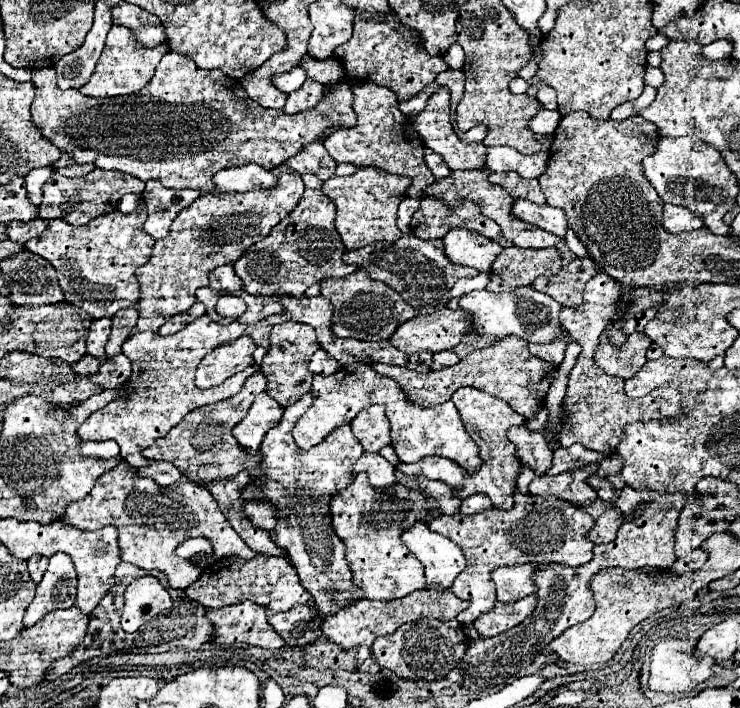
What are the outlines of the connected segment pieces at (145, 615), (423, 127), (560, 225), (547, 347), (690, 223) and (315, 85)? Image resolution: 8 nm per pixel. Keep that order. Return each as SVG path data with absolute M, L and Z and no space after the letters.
M141 576L125 590L125 606L121 616L121 626L125 632L135 632L155 614L169 610L173 600L163 584L155 576Z
M441 88L435 94L429 96L427 106L413 116L413 126L415 130L423 136L423 142L427 148L431 148L433 152L437 152L451 170L471 170L471 168L485 168L485 144L483 142L475 142L475 144L465 144L465 140L459 140L459 136L455 134L451 122L449 122L449 88Z
M515 200L511 214L523 222L539 226L561 238L565 236L567 220L565 220L565 212L559 208L551 208L549 204L531 204L529 200Z
M563 332L563 336L557 336L551 344L529 344L529 352L541 360L547 360L555 366L563 362L565 350L567 350L567 340L573 340L569 332Z
M665 204L661 222L663 222L663 228L673 234L685 232L685 230L699 230L705 226L703 216L695 216L695 212L675 204Z
M305 80L303 88L297 88L295 92L291 92L291 96L287 96L287 104L283 106L283 112L295 114L309 110L319 102L321 96L323 96L323 84L315 80Z

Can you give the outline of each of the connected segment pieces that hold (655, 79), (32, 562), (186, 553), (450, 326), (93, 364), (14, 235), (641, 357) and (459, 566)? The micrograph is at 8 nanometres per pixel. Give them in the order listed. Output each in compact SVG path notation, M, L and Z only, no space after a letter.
M647 66L647 72L645 72L645 84L653 86L653 88L659 88L663 84L663 72L659 68L653 68L653 66Z
M31 556L29 558L29 576L35 584L41 580L45 568L47 568L47 558L43 558L43 556Z
M191 538L191 540L185 540L185 542L181 544L181 548L175 550L175 554L181 556L181 558L191 558L191 556L195 556L195 554L205 554L205 550L207 550L209 556L215 556L213 550L211 550L211 542L209 542L209 540Z
M441 308L427 316L415 316L403 322L391 336L391 344L403 352L439 352L455 348L471 330L471 316L461 308Z
M85 354L79 362L73 364L73 370L75 370L77 374L81 374L81 376L89 376L89 374L95 374L95 372L99 370L99 366L101 366L101 362L95 360L95 356Z
M37 218L37 220L29 220L29 222L15 222L15 224L9 224L9 238L19 242L19 244L27 244L27 240L39 236L41 232L47 230L47 222L49 220L43 220L43 218Z
M635 332L629 334L621 346L611 346L609 342L599 344L593 358L607 374L627 380L647 362L645 350L649 344L651 340L643 332Z
M423 520L403 530L401 540L425 566L429 588L433 586L451 588L455 576L465 568L465 558L461 554L461 548L451 540L447 540L445 536L431 532Z

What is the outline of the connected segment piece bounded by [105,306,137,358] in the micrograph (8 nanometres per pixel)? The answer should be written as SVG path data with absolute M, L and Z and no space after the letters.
M137 306L123 308L113 316L113 328L111 328L111 334L109 334L109 340L105 346L107 358L121 354L121 346L133 332L135 324L137 324Z

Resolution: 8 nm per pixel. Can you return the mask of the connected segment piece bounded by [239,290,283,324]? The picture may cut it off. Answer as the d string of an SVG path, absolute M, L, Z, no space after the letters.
M241 290L242 297L247 302L247 310L245 314L239 318L239 322L243 324L253 324L259 322L271 314L279 314L283 310L283 306L273 298L273 296L251 296L249 292Z

